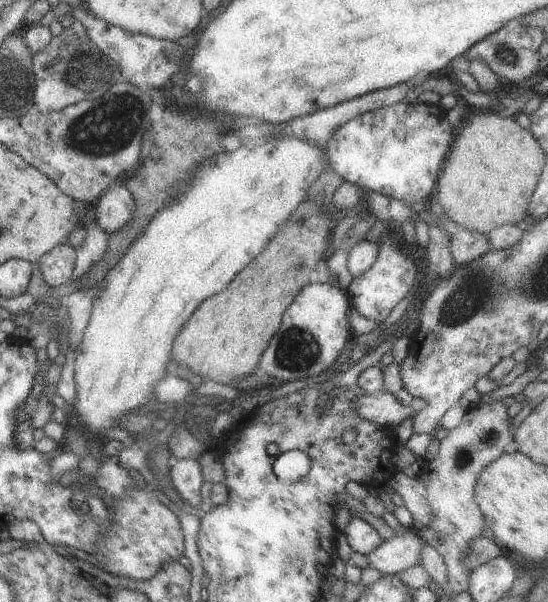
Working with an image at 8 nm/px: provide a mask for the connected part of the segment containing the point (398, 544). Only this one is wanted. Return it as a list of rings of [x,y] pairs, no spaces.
[[[407,531],[394,534],[389,540],[364,554],[367,567],[383,575],[395,575],[410,566],[419,564],[419,552],[425,540]]]

